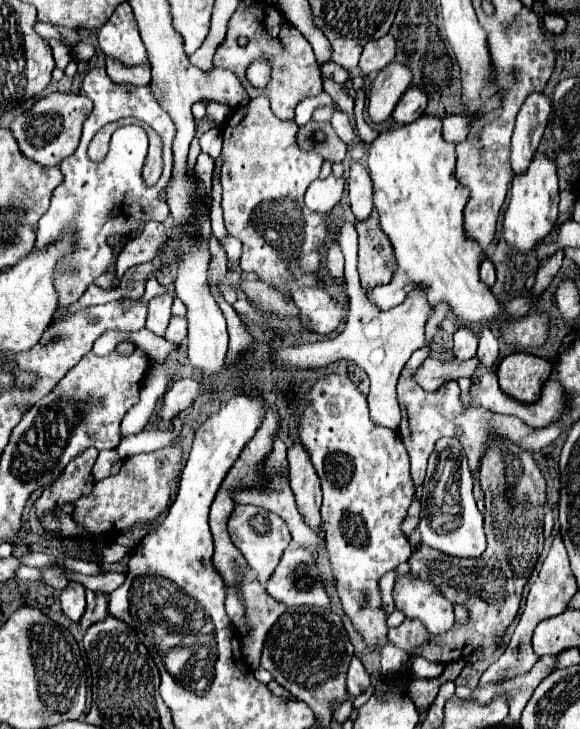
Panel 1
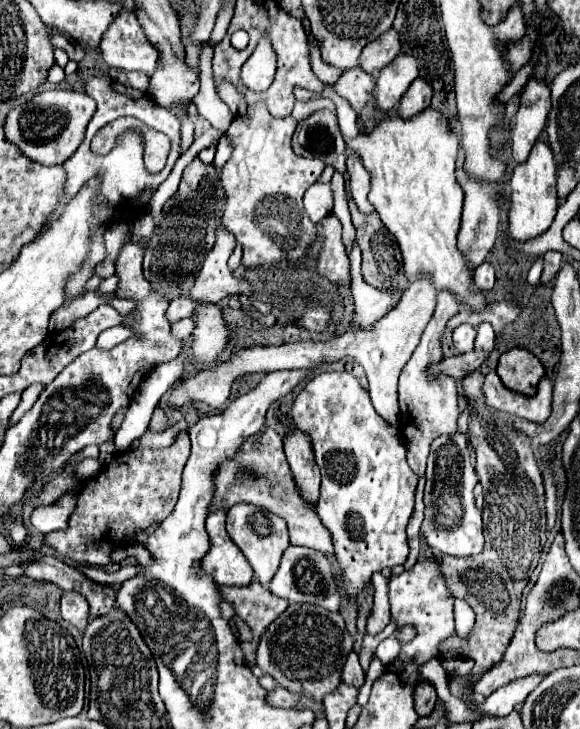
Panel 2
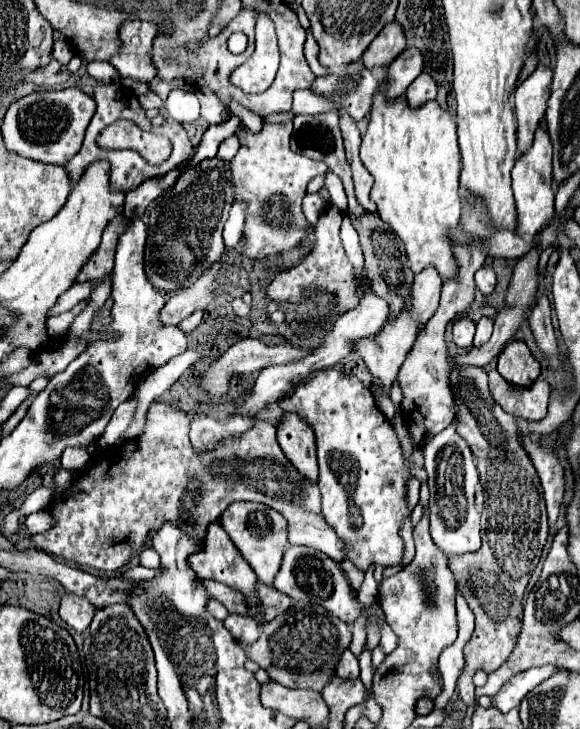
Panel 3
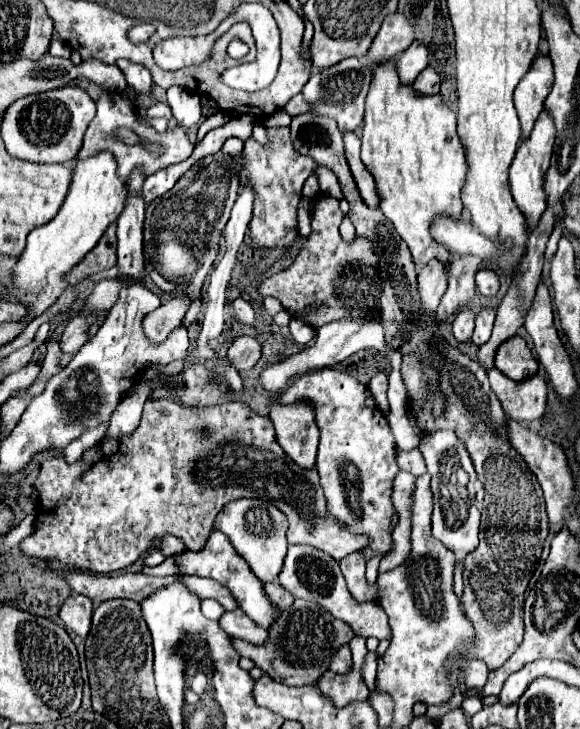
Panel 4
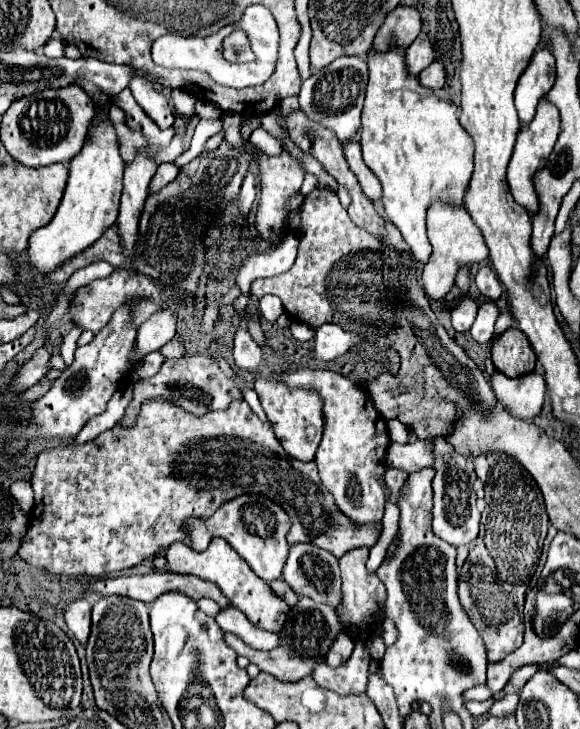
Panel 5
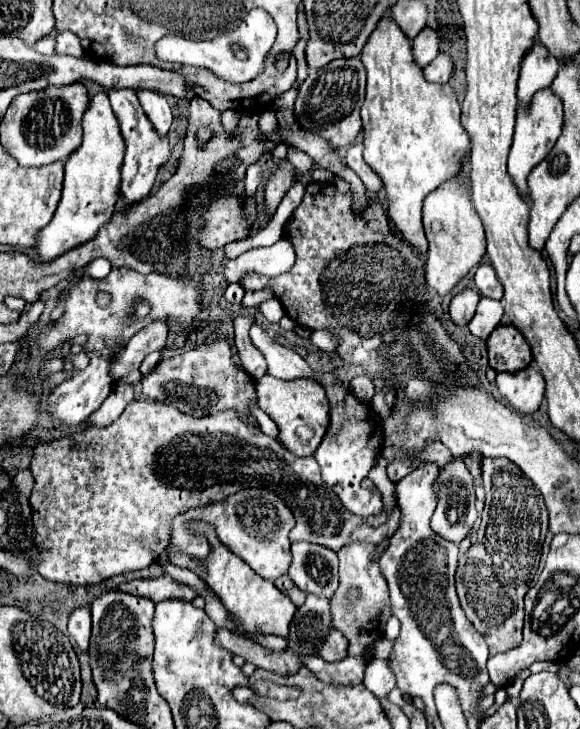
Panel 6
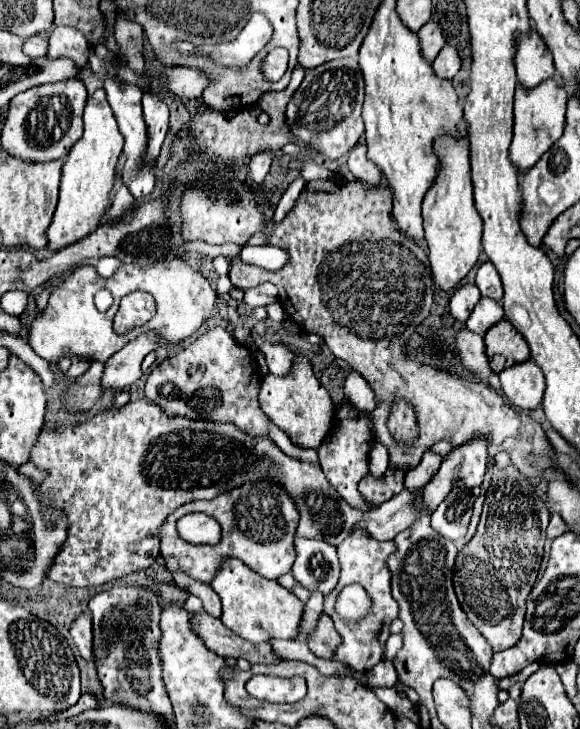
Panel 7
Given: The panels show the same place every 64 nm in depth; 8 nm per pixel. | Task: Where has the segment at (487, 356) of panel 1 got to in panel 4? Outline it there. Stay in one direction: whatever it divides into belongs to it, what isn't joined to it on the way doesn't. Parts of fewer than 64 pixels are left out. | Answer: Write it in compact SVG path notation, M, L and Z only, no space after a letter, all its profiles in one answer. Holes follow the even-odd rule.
M484 308L478 316L476 316L476 328L474 328L474 336L472 336L472 342L476 346L482 346L490 334L492 334L492 324L494 324L494 316L496 312L492 308Z

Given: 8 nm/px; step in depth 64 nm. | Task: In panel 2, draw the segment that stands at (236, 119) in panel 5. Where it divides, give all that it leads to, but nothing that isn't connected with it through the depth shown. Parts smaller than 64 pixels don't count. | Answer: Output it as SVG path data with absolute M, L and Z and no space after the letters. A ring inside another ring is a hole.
M224 134L219 141L213 161L217 170L220 170L223 167L223 163L229 159L231 152L232 147L230 144L230 139L228 138L227 134Z

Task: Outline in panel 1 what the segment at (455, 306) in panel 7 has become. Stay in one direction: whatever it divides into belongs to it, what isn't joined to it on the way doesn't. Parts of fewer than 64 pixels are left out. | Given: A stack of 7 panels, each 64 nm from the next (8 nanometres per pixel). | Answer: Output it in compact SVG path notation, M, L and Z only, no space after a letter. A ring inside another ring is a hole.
M460 328L456 334L454 334L454 358L456 360L470 360L472 356L476 356L476 350L478 350L478 338L466 330L466 328Z

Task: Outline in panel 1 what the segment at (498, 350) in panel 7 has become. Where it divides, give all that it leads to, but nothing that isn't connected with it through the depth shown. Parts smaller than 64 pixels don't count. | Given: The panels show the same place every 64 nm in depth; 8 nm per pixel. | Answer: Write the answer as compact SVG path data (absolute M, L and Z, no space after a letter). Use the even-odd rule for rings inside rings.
M516 352L500 362L496 374L504 394L510 394L514 400L532 404L540 398L544 380L550 378L552 367L550 360Z

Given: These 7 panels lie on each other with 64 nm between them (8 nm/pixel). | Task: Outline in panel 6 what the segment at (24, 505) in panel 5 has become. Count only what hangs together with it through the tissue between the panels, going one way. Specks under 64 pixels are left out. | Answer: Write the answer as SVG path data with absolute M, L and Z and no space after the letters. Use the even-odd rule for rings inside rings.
M22 470L16 474L14 478L14 486L18 488L18 492L22 492L26 498L30 498L30 492L32 492L32 486L34 486L34 476L30 470Z

